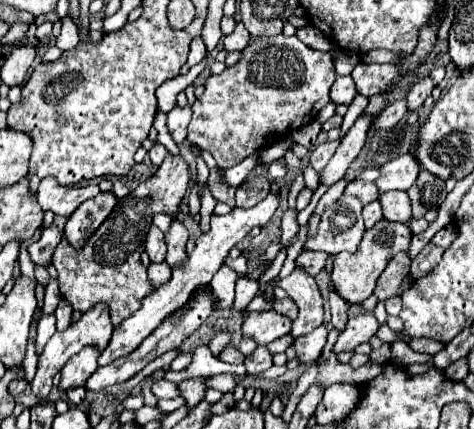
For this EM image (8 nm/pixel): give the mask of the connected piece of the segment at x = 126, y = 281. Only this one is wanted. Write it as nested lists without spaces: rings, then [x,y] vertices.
[[[167,154],[159,170],[149,180],[141,182],[129,196],[117,202],[109,218],[85,242],[83,248],[75,250],[65,238],[61,240],[53,254],[53,266],[59,272],[61,296],[73,306],[73,310],[87,312],[91,306],[103,302],[109,306],[113,326],[119,326],[125,318],[141,308],[143,298],[153,292],[153,286],[147,278],[147,268],[141,264],[141,254],[145,250],[145,238],[153,214],[165,212],[175,216],[181,200],[187,194],[189,182],[189,164],[181,156]]]

